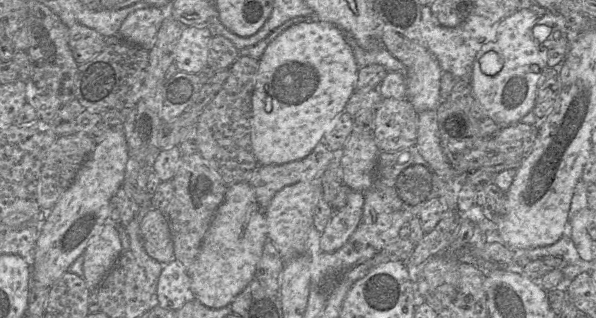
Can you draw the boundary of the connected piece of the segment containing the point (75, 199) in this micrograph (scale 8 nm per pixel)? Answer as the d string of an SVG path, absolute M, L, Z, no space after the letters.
M122 126L109 127L71 185L42 221L34 250L32 282L51 287L83 255L90 241L101 233L105 224L112 224L110 200L123 184L129 157Z

